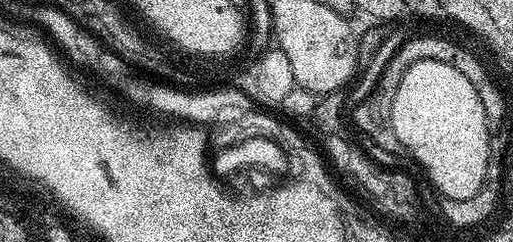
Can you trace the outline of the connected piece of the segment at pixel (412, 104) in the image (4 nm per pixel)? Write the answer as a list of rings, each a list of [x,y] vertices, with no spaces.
[[[419,60],[419,64],[411,64],[411,68],[407,68],[395,92],[393,131],[407,154],[409,150],[410,156],[425,169],[428,181],[441,186],[454,199],[475,196],[483,188],[489,162],[487,114],[483,112],[483,100],[479,100],[475,84],[471,84],[463,72],[451,68],[451,64],[443,64],[439,60]]]

